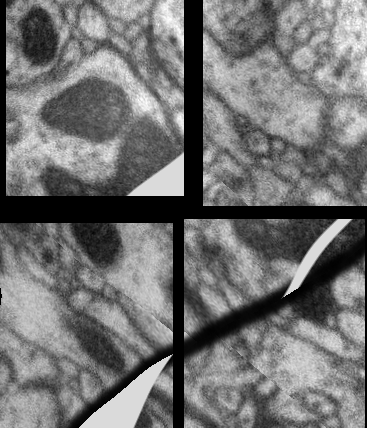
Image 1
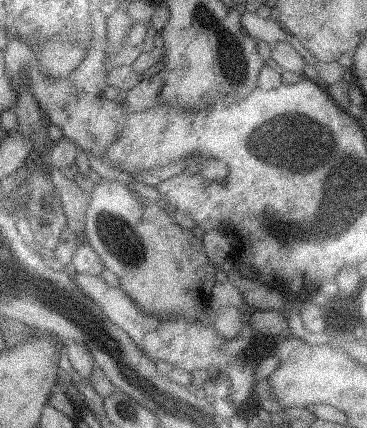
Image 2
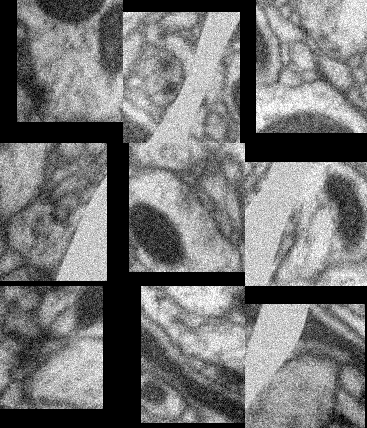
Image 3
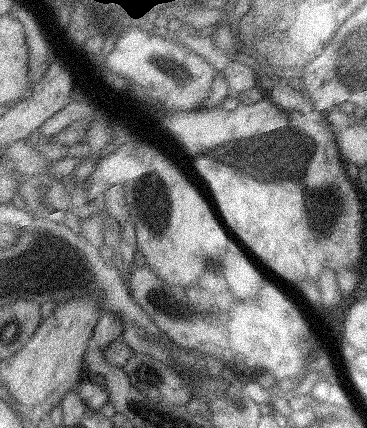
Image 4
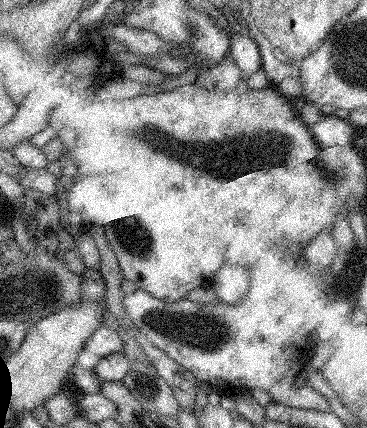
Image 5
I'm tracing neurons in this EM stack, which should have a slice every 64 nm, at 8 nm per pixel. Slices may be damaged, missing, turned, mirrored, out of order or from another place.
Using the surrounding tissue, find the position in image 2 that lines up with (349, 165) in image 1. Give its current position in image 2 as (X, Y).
(145, 177)

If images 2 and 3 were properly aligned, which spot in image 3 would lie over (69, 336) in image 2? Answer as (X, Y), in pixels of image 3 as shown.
(339, 363)

